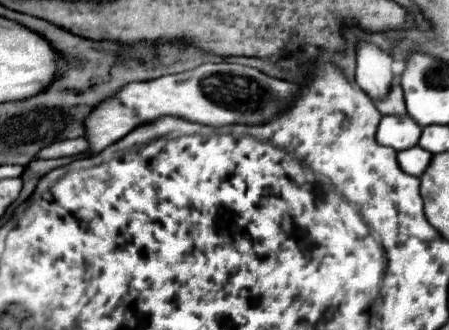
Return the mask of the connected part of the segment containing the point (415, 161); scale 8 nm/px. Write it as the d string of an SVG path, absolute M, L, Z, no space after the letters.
M413 146L409 150L401 150L397 154L397 162L403 172L407 172L411 176L421 176L431 162L431 154L427 150L423 150L421 146Z

